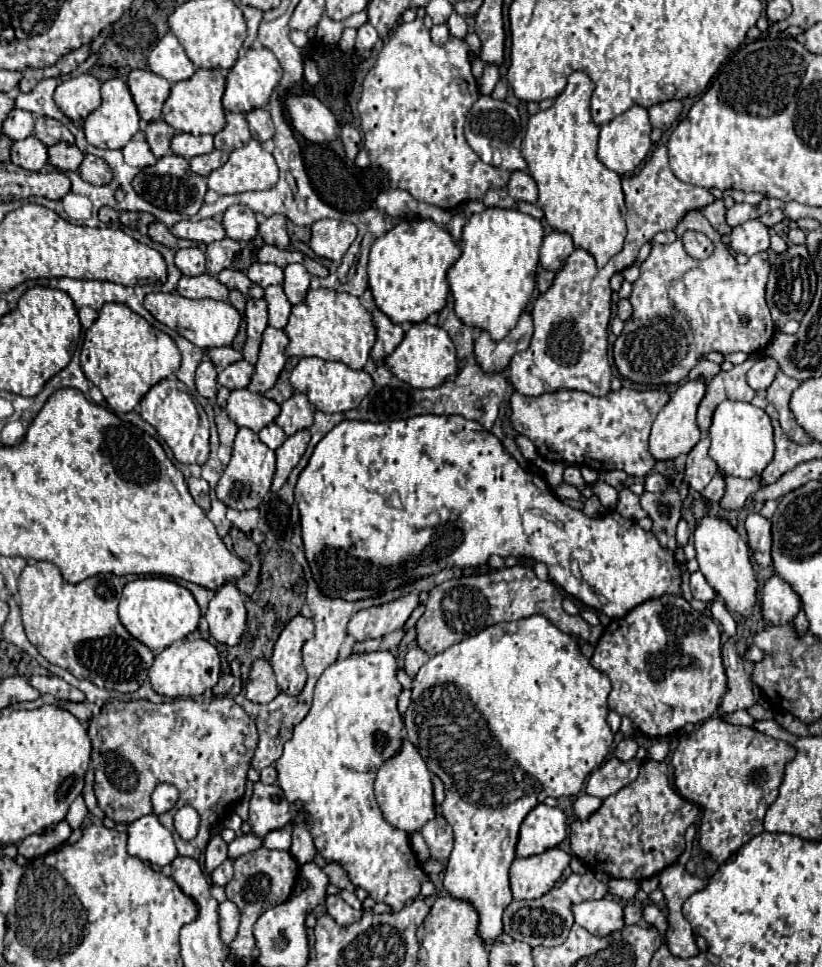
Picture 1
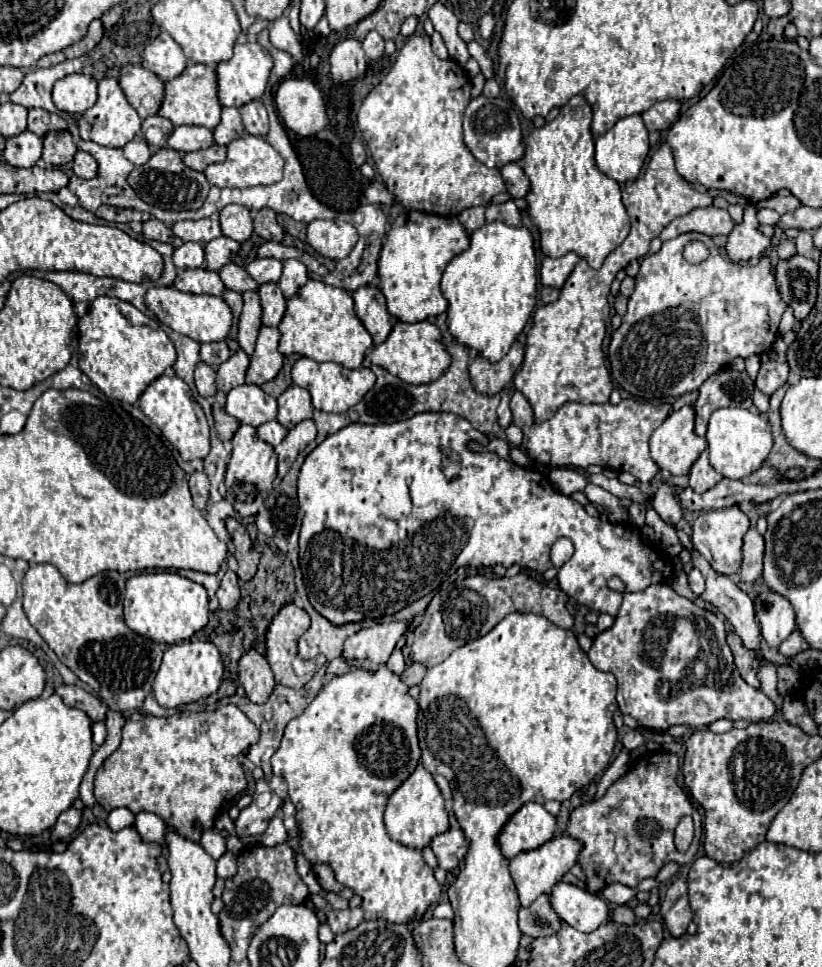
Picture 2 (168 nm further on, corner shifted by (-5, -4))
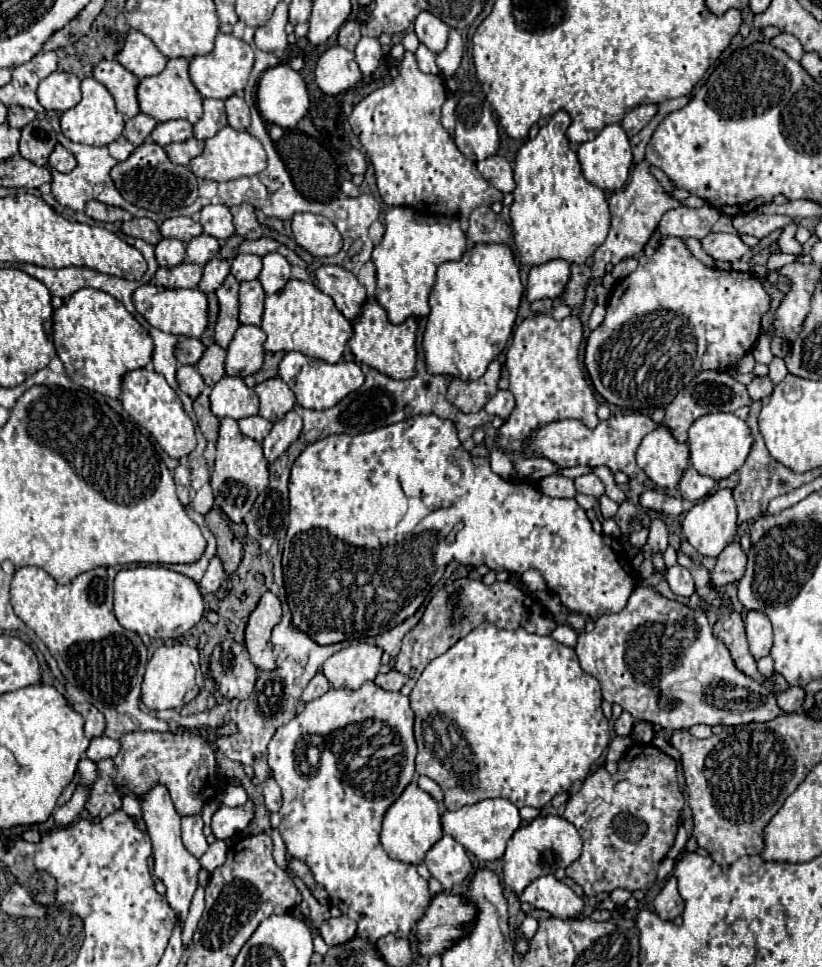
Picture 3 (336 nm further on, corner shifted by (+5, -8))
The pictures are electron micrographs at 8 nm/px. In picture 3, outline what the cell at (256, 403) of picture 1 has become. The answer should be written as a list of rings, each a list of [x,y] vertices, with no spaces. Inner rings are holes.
[[[224,376],[210,394],[212,412],[218,418],[248,418],[258,414],[258,396],[244,384],[242,378]]]

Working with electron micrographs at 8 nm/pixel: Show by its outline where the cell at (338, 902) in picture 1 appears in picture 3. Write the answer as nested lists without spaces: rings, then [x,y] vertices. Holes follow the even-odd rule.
[[[342,914],[338,918],[324,920],[318,930],[320,930],[320,934],[328,946],[336,946],[336,944],[348,942],[356,936],[356,922]]]

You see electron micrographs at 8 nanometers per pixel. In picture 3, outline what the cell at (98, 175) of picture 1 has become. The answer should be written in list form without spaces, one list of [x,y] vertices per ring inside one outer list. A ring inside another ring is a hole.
[[[58,144],[58,146],[54,148],[54,152],[50,154],[50,166],[52,166],[54,170],[58,170],[58,172],[68,174],[70,170],[74,170],[76,158],[74,158],[74,154],[68,152],[62,144]]]

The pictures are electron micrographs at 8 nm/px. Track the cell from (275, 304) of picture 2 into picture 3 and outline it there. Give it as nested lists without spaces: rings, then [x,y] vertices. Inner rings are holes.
[[[258,280],[240,284],[240,322],[260,326],[266,294]]]

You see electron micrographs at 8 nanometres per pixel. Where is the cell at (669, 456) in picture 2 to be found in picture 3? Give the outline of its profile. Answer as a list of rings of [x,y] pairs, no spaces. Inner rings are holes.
[[[664,424],[646,434],[636,452],[638,466],[662,488],[674,488],[680,482],[684,470],[688,468],[688,460],[688,444],[680,444]]]

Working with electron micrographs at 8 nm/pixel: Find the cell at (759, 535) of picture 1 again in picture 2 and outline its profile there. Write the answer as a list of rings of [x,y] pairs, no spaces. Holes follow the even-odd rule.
[[[750,526],[742,544],[742,566],[738,578],[742,582],[758,580],[762,576],[762,558],[764,558],[764,538],[756,532],[756,526]]]

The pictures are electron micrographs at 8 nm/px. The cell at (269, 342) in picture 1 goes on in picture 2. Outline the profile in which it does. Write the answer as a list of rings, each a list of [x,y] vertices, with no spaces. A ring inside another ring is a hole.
[[[262,326],[256,338],[254,354],[250,356],[250,364],[246,370],[246,384],[262,386],[272,380],[284,364],[284,356],[278,352],[280,332],[270,326]]]

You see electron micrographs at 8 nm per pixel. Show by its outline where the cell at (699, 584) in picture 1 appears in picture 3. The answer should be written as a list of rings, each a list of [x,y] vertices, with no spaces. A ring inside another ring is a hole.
[[[678,564],[666,570],[666,582],[670,584],[670,590],[674,594],[680,594],[680,596],[692,596],[694,594],[692,574]]]

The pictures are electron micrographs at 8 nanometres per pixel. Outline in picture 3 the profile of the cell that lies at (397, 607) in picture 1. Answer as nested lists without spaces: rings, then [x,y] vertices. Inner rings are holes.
[[[358,642],[332,654],[324,662],[322,672],[334,688],[356,690],[364,682],[376,678],[380,670],[380,656],[382,648],[378,648],[376,644]]]

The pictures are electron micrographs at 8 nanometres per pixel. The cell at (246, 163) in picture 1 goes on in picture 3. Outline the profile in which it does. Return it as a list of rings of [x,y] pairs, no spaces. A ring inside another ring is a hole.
[[[224,126],[214,138],[206,140],[206,148],[200,156],[192,158],[188,168],[194,176],[202,180],[214,180],[214,182],[230,182],[244,176],[260,174],[266,168],[266,152],[258,138],[254,138],[248,132],[236,132],[230,126]]]

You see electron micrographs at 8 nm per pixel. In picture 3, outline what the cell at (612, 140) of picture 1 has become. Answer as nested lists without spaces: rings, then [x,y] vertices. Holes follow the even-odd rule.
[[[610,124],[592,142],[584,142],[578,146],[578,160],[582,166],[582,174],[588,182],[596,184],[598,188],[602,188],[606,192],[620,190],[626,184],[632,162],[634,162],[630,138],[626,136],[626,132],[622,130],[620,124]]]

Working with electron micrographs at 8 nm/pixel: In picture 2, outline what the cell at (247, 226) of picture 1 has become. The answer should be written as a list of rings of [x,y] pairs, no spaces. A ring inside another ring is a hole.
[[[228,204],[220,210],[220,228],[222,234],[236,240],[244,242],[252,234],[252,218],[250,210],[240,204]]]

